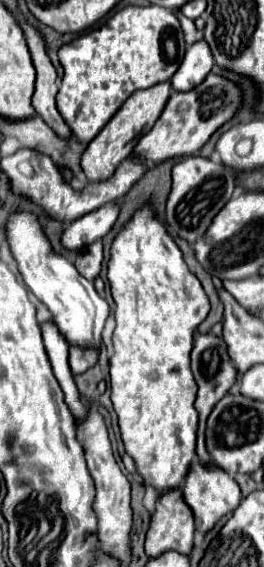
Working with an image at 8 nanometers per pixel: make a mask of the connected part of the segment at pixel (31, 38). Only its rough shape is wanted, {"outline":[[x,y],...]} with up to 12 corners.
{"outline":[[19,19],[35,71],[33,107],[61,137],[71,129],[55,105],[57,69],[45,37]]}

